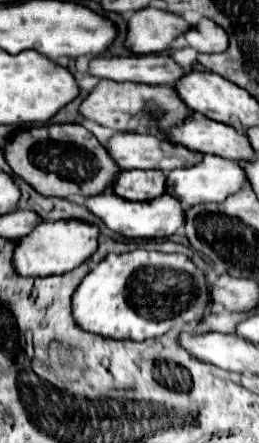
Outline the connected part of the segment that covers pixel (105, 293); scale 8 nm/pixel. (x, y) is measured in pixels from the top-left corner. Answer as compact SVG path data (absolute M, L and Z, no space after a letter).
M136 249L106 255L98 267L82 279L72 295L72 317L78 327L88 333L110 339L144 341L160 337L176 325L200 321L208 301L206 277L186 255Z

